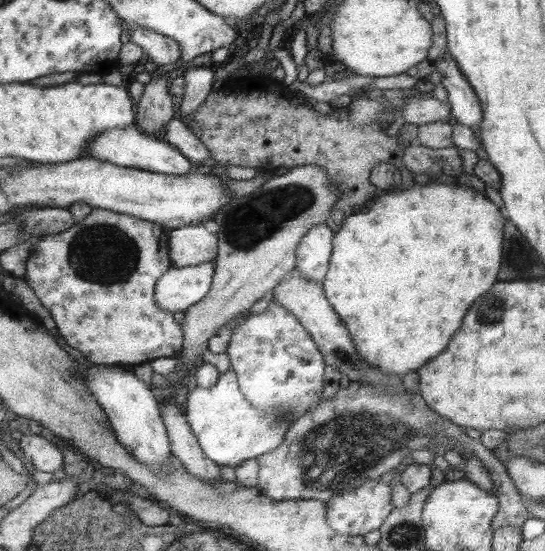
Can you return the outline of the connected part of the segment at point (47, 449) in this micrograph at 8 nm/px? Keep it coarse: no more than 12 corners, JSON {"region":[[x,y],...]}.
{"region":[[22,432],[19,444],[32,472],[65,471],[61,448]]}

